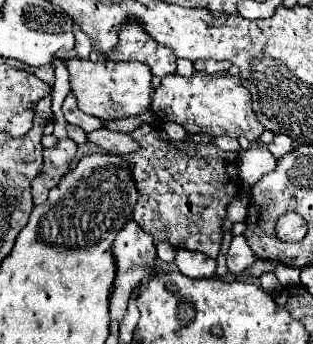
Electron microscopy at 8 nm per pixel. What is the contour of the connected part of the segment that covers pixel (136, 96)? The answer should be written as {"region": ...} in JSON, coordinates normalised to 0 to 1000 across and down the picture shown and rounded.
{"region":[[[217,172],[211,195],[224,206],[224,259],[243,276],[249,311],[319,346],[396,346],[473,323],[492,270],[486,206],[460,183],[435,177],[351,177],[351,172]]]}

